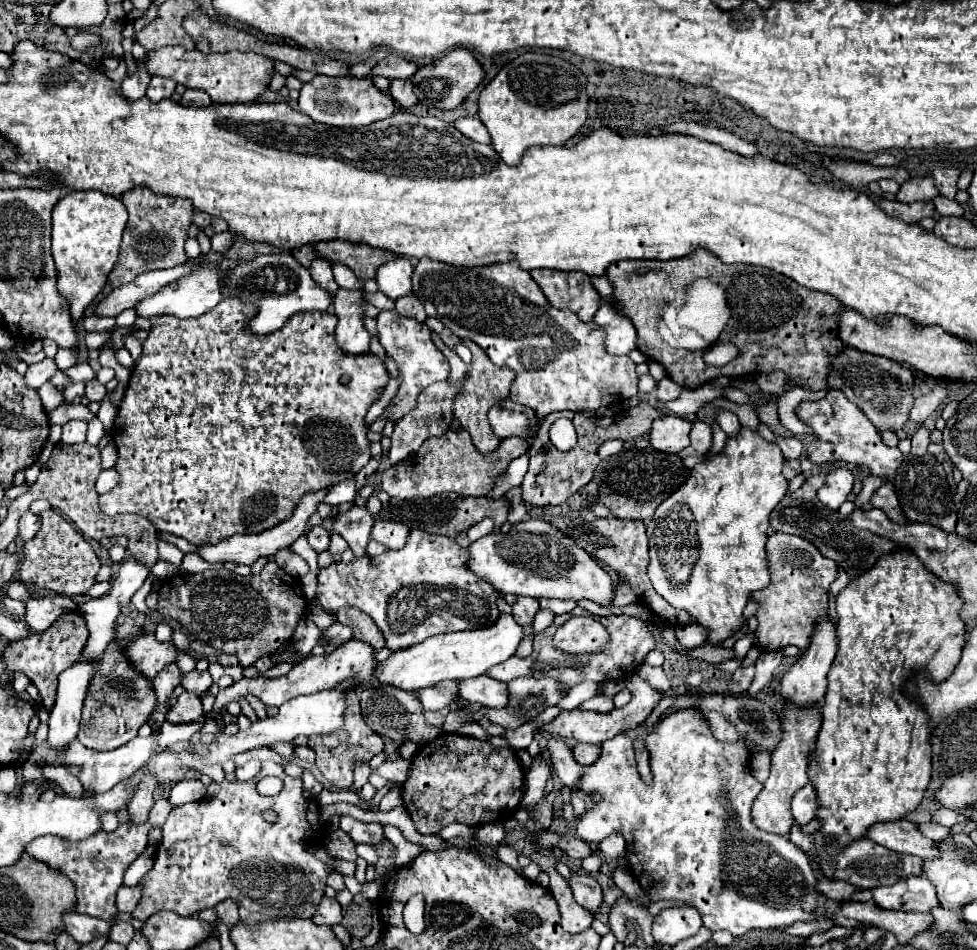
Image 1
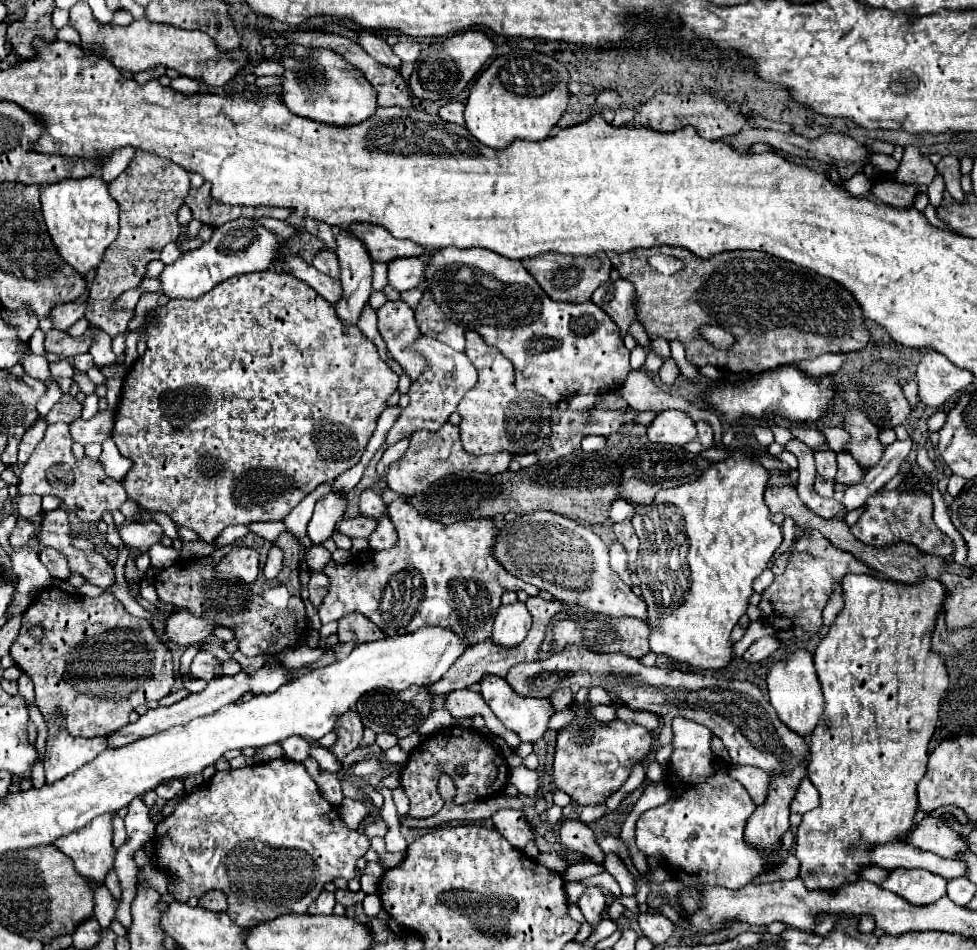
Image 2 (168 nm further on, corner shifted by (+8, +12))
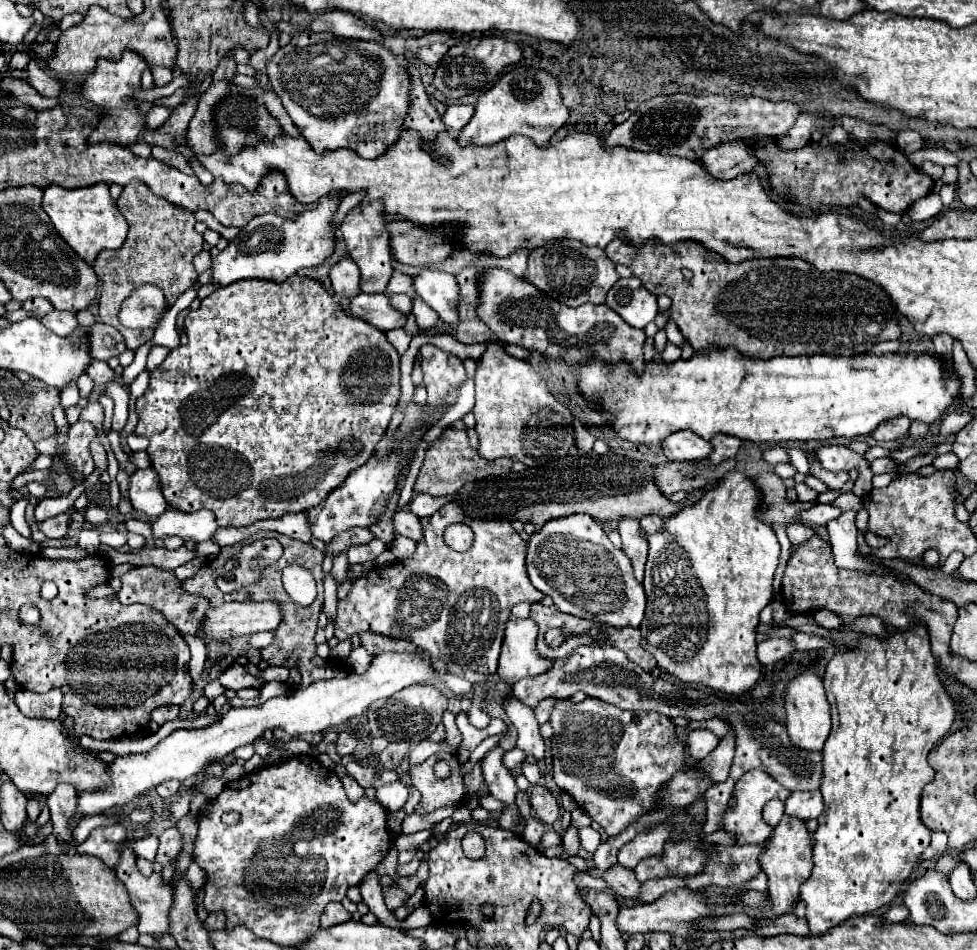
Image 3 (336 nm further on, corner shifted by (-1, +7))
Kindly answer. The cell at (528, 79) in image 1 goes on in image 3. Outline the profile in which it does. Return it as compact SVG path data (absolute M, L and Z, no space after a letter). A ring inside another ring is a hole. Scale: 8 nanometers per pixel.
M517 65L501 75L501 79L477 99L475 115L463 127L457 141L461 147L470 144L483 146L498 143L519 133L533 139L537 147L545 147L555 131L567 123L567 119L569 109L563 105L555 77L551 77L551 73L543 73L537 67Z

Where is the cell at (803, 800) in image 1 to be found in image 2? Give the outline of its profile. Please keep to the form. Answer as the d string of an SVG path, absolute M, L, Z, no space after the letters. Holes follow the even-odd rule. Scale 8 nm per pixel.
M804 778L800 782L800 786L798 786L796 798L790 804L790 810L796 812L796 814L804 814L804 812L814 810L818 806L818 802L820 802L818 800L818 790L814 788L814 784L808 778Z

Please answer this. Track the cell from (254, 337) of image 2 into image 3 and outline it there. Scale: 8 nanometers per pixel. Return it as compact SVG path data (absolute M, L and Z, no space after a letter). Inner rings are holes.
M293 275L283 283L275 281L239 281L223 289L215 289L209 297L201 301L201 307L185 315L187 343L169 351L165 361L151 371L151 381L147 391L137 397L135 409L139 415L135 435L149 439L147 455L151 467L155 469L161 491L165 493L167 505L183 513L195 513L199 509L211 509L219 527L249 527L263 519L279 519L285 513L307 511L319 501L323 501L333 489L337 489L353 469L359 469L373 455L377 443L383 439L385 429L393 417L395 405L399 401L399 355L387 343L385 333L367 321L347 315L333 295L315 279ZM349 365L349 381L345 381L345 371Z

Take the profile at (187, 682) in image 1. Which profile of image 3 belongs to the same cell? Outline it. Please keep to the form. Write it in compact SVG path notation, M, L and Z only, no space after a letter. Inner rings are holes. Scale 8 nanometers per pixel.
M233 663L231 667L223 669L219 675L217 675L219 683L225 687L225 689L233 689L233 691L239 691L239 689L245 689L245 687L255 687L255 689L261 689L261 681L251 677L243 665L237 665Z

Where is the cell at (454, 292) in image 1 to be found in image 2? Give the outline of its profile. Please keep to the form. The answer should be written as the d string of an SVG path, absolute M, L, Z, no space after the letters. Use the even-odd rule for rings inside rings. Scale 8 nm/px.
M444 248L436 252L432 262L426 266L426 282L434 292L436 304L444 308L446 316L454 320L454 324L476 330L490 346L498 348L512 360L520 392L532 390L540 396L548 396L552 404L558 404L574 394L612 392L626 382L630 372L630 350L624 346L620 328L612 322L612 318L590 300L584 304L552 300L518 260L498 256L484 248Z

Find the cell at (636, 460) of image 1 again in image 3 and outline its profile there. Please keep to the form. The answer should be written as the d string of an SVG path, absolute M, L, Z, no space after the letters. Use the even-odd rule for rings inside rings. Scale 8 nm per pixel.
M709 459L703 461L667 461L655 467L655 485L661 495L671 497L681 489L703 489L707 485L715 485L719 477L723 477L729 469L735 467L735 461L723 461L721 465L713 465Z

